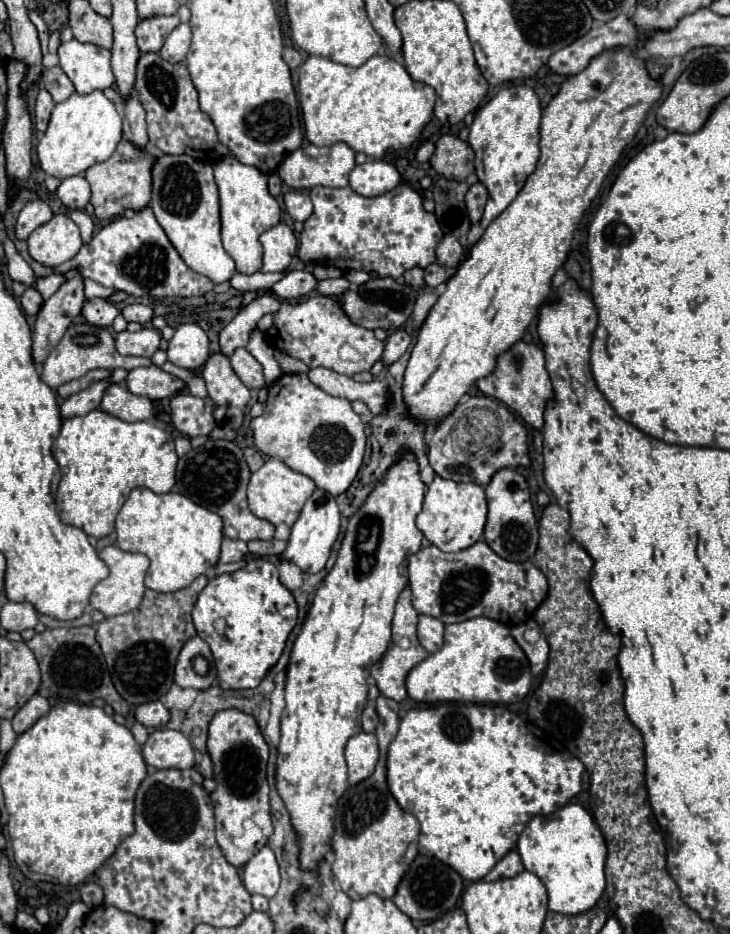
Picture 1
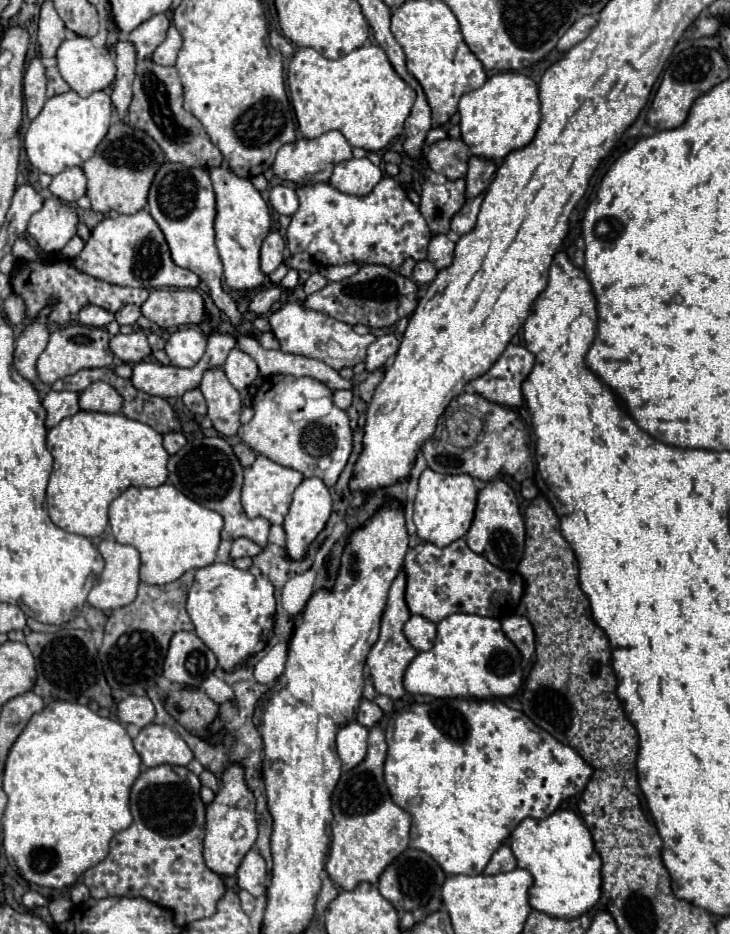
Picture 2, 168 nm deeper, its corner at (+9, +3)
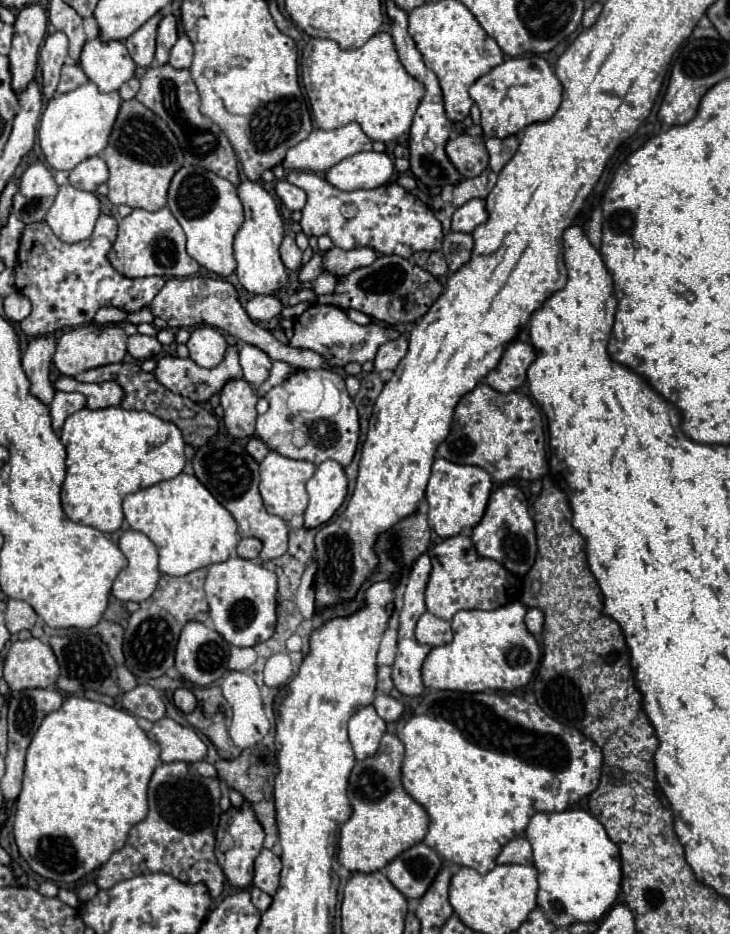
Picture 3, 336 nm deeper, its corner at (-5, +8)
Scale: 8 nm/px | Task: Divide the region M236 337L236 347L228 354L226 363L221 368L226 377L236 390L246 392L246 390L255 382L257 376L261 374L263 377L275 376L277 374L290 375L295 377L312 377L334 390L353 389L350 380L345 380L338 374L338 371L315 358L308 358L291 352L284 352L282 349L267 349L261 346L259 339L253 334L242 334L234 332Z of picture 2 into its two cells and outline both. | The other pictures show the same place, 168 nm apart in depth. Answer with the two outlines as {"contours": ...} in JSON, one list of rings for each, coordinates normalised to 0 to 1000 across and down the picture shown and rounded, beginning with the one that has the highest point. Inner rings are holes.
{"contours":[[[[321,355],[323,372],[341,379],[351,387],[355,400],[360,404],[379,400],[404,404],[427,404],[458,418],[484,416],[479,407],[473,407],[463,397],[432,383],[422,383],[386,374],[366,374],[358,370],[355,363],[347,358]]],[[[322,373],[312,379],[310,389],[303,394],[310,404],[323,418],[337,420],[355,403],[355,394],[347,383],[327,373]]]]}

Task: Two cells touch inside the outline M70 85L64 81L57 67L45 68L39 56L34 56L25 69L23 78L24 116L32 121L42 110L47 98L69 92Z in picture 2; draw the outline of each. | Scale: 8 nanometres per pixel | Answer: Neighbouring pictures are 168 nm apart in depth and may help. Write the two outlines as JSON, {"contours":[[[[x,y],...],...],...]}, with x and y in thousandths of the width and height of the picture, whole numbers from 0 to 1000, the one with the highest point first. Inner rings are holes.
{"contours":[[[[47,60],[41,70],[34,74],[32,84],[33,124],[44,130],[58,118],[64,107],[64,73],[53,60]]],[[[66,72],[62,79],[64,82],[64,105],[71,105],[71,103],[88,101],[88,99],[97,96],[96,91],[88,87],[78,72]]]]}

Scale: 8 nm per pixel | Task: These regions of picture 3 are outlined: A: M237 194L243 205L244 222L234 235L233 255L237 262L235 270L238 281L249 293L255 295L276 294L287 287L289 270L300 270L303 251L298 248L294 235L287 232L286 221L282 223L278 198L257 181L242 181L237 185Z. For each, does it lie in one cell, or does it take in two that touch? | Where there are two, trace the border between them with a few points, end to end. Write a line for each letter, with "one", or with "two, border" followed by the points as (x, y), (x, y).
A: two, border (287, 232), (281, 239), (278, 254), (281, 262), (288, 270)

